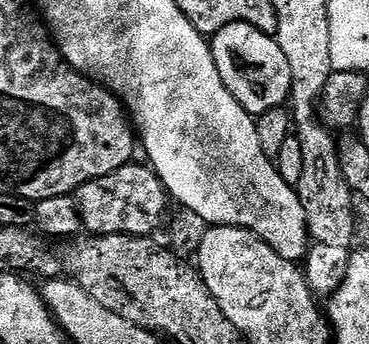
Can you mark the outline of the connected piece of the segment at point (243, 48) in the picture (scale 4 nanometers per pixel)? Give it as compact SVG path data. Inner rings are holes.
M232 23L228 27L221 29L219 33L213 34L210 41L210 50L216 59L216 71L220 71L220 79L228 91L248 111L251 115L267 113L273 109L283 108L289 102L290 92L294 86L292 70L288 68L288 59L284 59L284 51L280 51L277 40L271 34L260 31L248 23Z

